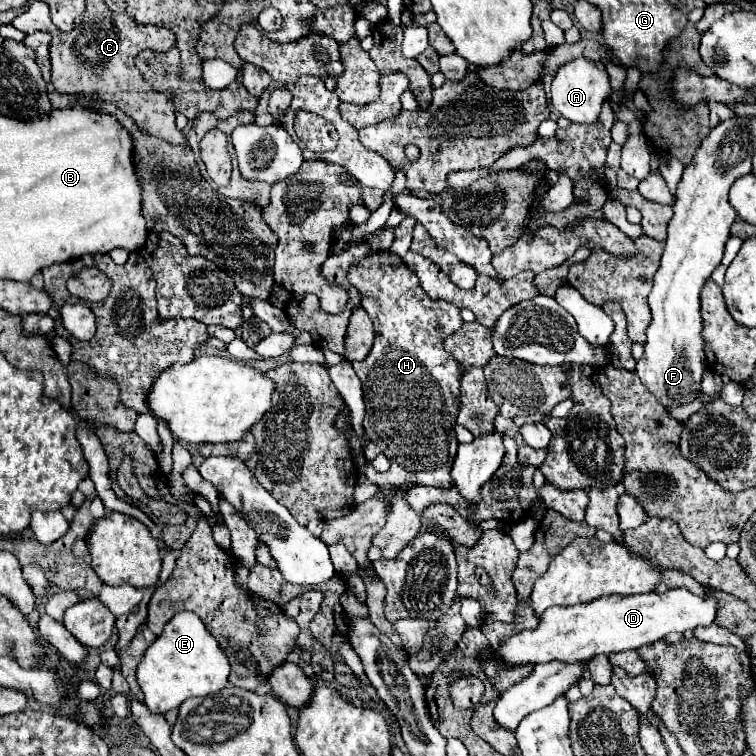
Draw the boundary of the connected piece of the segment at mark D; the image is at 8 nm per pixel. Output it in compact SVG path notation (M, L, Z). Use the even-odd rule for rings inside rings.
M676 588L668 590L664 594L636 594L636 596L604 596L586 604L576 604L576 606L552 606L540 616L540 624L534 630L522 630L514 636L508 636L500 642L498 648L484 648L478 652L478 660L482 666L496 662L502 664L504 668L516 668L516 666L526 666L526 664L546 664L552 660L564 662L564 664L578 664L586 662L598 654L618 654L618 652L628 652L628 650L638 650L644 644L652 644L670 632L686 632L688 628L696 626L708 626L716 618L716 600L712 596L700 598L690 594L688 590Z

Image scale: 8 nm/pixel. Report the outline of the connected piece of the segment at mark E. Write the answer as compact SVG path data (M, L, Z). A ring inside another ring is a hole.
M178 612L166 626L164 632L148 646L136 678L144 692L144 704L152 712L168 712L178 708L186 698L216 694L228 684L230 664L218 642L208 634L206 626L192 612Z

